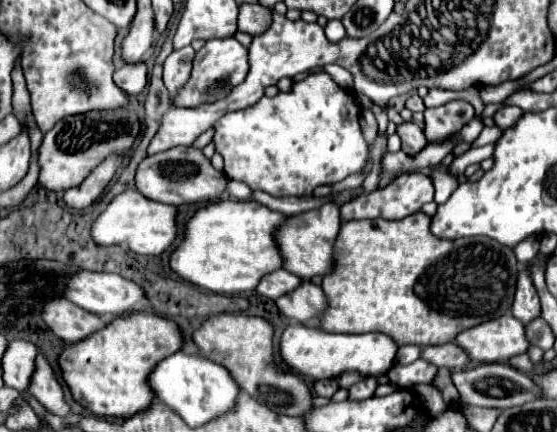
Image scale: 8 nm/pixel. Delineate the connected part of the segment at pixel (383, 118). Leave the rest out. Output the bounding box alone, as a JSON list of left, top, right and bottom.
[371,104,389,136]

